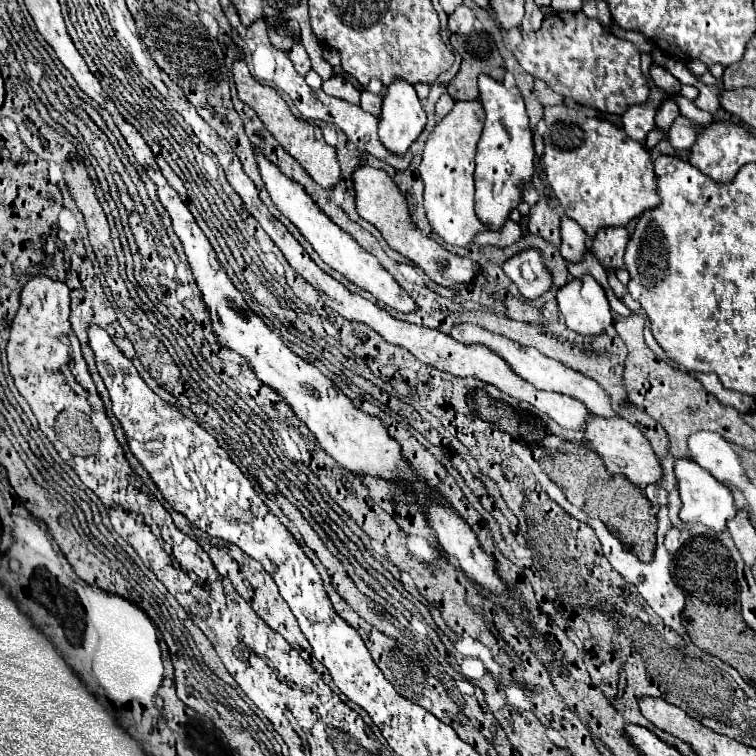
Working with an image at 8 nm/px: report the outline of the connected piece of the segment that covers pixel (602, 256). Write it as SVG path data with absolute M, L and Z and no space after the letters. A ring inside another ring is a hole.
M602 228L592 238L590 252L598 258L598 262L608 272L616 272L620 268L626 268L626 264L624 264L626 242L628 242L626 228Z

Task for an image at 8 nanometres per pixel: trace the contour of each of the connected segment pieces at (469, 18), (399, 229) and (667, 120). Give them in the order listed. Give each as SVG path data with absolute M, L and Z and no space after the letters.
M460 4L456 12L448 18L448 28L450 32L456 32L456 34L470 34L474 28L474 20L476 20L474 12L468 6Z
M358 166L352 174L354 186L356 186L356 208L358 214L368 220L370 224L374 224L380 234L384 236L384 240L402 256L406 256L408 260L412 260L416 266L420 266L428 278L432 278L436 284L452 288L452 290L462 290L464 286L468 286L476 274L480 272L480 264L470 260L470 258L462 258L454 252L444 250L436 240L428 238L410 218L408 212L408 202L404 198L404 194L400 192L400 188L394 184L394 180L378 168L372 166Z
M667 100L658 111L655 122L658 127L668 131L674 120L680 115L679 108L674 100Z

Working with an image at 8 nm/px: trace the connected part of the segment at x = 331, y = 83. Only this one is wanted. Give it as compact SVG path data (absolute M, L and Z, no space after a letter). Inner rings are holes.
M332 76L330 80L326 80L324 84L322 84L322 90L326 92L326 94L330 94L330 96L336 96L336 98L342 98L342 100L346 100L346 102L352 102L352 104L360 104L360 92L358 92L358 88L352 84L352 82L348 82L344 76Z

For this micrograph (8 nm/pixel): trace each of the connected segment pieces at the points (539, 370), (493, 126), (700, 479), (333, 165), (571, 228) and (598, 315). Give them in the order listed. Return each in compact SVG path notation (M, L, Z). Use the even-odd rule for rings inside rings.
M458 324L452 328L452 338L458 340L458 342L464 342L464 344L484 344L488 346L490 350L494 350L496 354L500 354L516 374L520 374L524 380L532 382L536 388L540 390L546 390L546 392L560 392L560 394L566 394L566 396L572 396L576 400L580 400L588 410L592 410L592 414L596 416L602 416L602 418L612 418L616 416L616 412L612 412L612 406L610 406L610 398L608 394L604 394L604 388L594 382L592 378L564 366L562 362L558 360L552 360L548 356L544 356L542 352L538 352L536 348L528 348L528 346L520 346L518 342L514 340L508 340L500 334L494 334L494 332L488 332L480 326L474 326L474 324Z
M488 74L478 78L478 88L480 102L486 110L486 122L476 150L476 214L490 230L498 230L508 220L510 210L518 206L522 182L532 182L534 144L520 88L506 88Z
M676 460L676 476L678 476L678 492L682 498L682 510L680 510L680 518L682 522L688 524L704 524L708 528L712 528L716 534L726 530L726 522L738 512L732 500L730 490L718 482L712 474L708 474L708 470L704 470L702 466L698 466L692 460Z
M236 60L232 66L234 72L234 82L236 82L236 90L238 90L238 98L242 102L246 102L250 108L256 110L256 114L260 116L260 120L264 122L264 126L268 128L268 132L284 146L284 150L288 150L288 154L292 158L296 158L300 162L300 166L314 178L314 182L318 182L322 188L330 190L332 186L336 186L336 182L340 182L340 164L336 162L336 148L328 146L322 138L322 130L316 124L308 124L302 118L296 118L288 104L284 102L284 98L270 86L260 84L258 80L254 80L248 72L248 66L244 60Z
M568 216L562 218L562 246L560 246L560 252L568 262L580 262L588 252L584 230Z
M574 278L556 294L560 312L580 336L602 334L612 324L612 310L594 278Z

